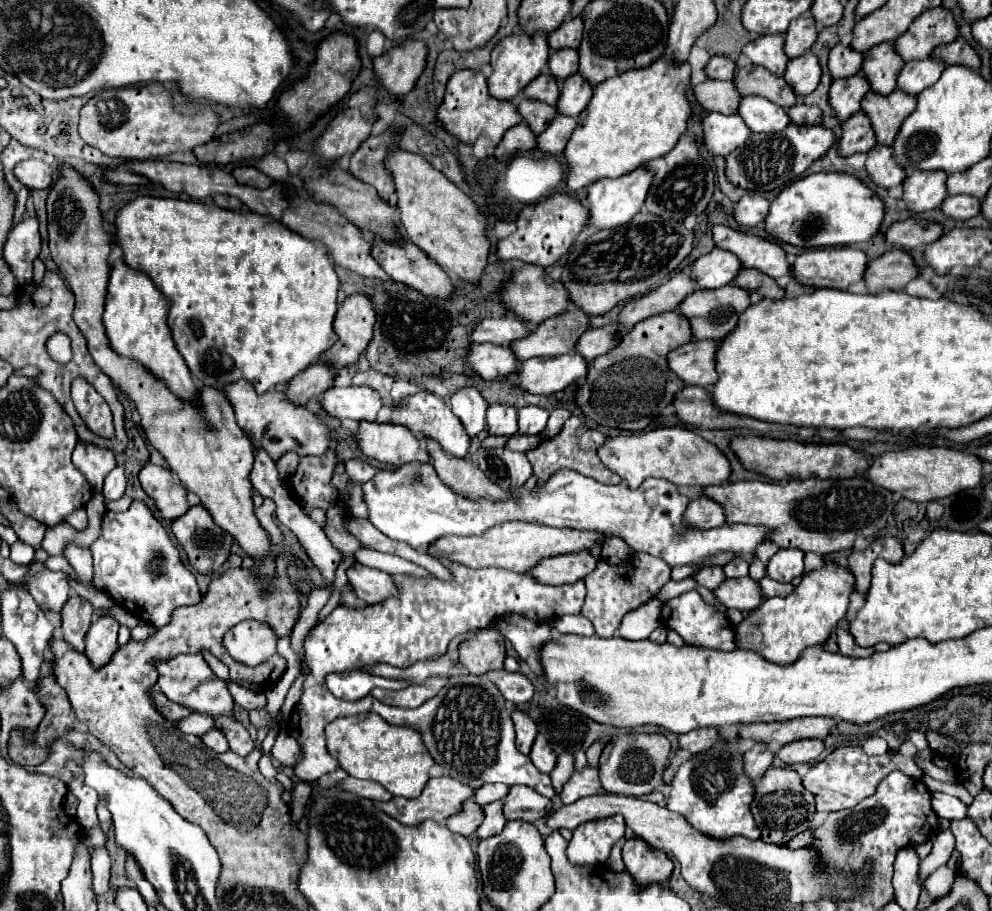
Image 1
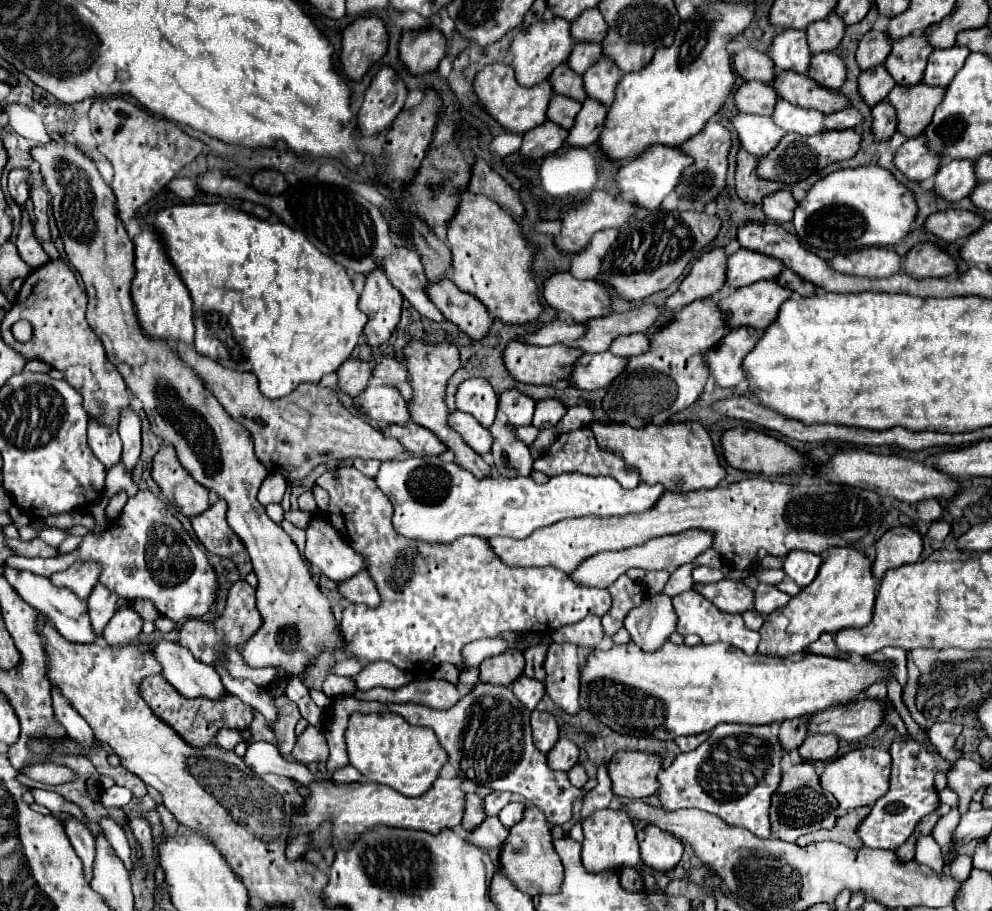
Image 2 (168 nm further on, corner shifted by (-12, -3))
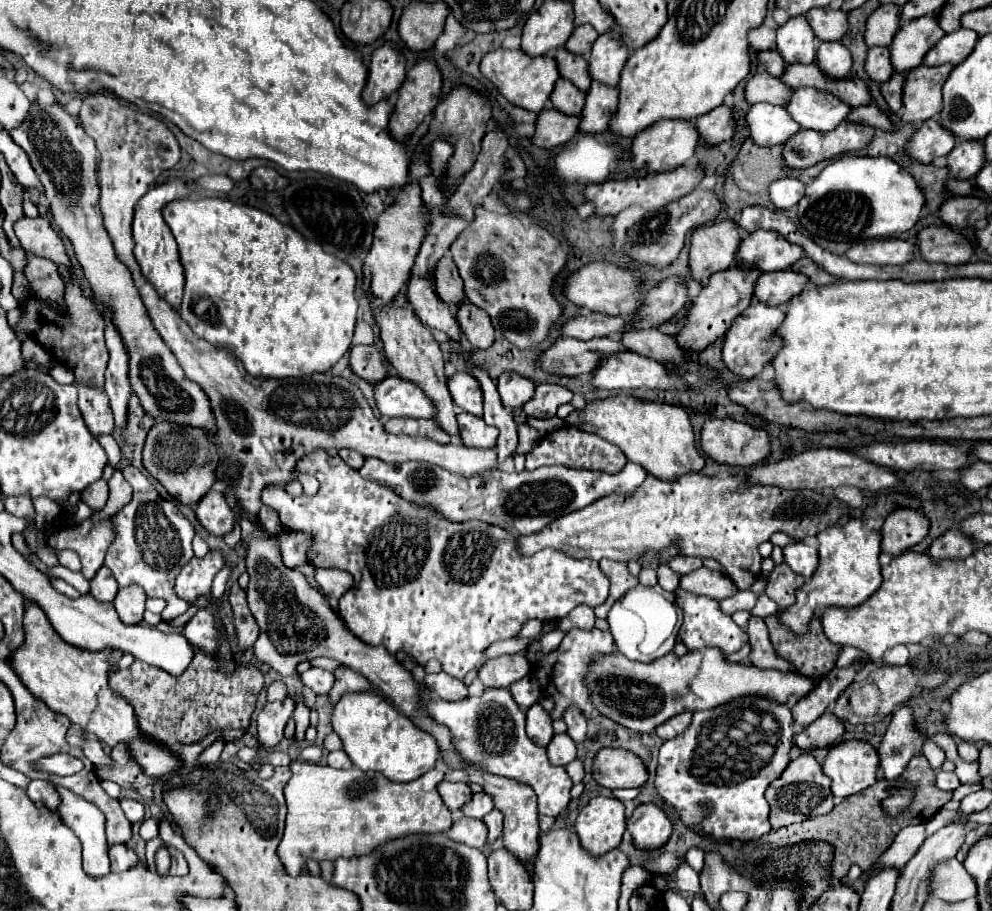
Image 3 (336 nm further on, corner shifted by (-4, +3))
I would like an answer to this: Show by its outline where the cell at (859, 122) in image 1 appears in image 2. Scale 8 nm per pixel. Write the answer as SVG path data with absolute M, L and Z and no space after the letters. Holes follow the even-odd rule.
M884 99L872 109L872 115L874 115L872 129L876 133L876 139L880 139L880 141L890 139L894 135L894 131L896 131L896 125L898 125L896 109Z

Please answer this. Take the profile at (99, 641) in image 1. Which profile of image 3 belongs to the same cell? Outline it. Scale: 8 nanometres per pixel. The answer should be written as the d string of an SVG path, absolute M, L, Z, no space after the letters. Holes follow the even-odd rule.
M136 585L120 589L114 599L114 609L116 609L120 621L124 621L124 625L138 625L142 621L142 613L144 613L144 601L146 601L144 589L140 589Z

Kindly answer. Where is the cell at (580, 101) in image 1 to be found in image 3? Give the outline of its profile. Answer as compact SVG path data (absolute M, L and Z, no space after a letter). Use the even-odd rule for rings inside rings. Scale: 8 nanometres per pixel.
M604 33L596 39L592 53L588 55L588 75L590 79L600 81L602 85L616 87L626 59L628 59L626 45L618 37Z

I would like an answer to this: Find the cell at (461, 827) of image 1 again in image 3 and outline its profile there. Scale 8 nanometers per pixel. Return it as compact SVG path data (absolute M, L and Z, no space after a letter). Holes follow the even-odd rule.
M442 781L438 785L438 793L442 795L444 799L444 805L456 813L462 809L462 805L468 803L468 799L472 797L472 791L466 783L450 783L450 781Z

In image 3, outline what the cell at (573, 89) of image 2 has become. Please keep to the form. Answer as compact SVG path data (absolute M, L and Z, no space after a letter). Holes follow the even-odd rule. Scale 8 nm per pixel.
M558 49L556 51L556 65L560 71L560 77L572 81L580 91L588 91L590 89L590 77L588 77L588 63L584 57L576 57L572 53L568 53L566 49Z

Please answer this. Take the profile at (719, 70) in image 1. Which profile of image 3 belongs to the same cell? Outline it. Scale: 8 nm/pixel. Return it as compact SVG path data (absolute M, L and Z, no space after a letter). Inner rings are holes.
M760 51L758 53L758 61L760 61L760 65L762 65L762 69L764 71L768 71L768 73L772 73L772 77L780 77L782 75L782 71L784 71L784 59L780 57L780 53L778 51Z

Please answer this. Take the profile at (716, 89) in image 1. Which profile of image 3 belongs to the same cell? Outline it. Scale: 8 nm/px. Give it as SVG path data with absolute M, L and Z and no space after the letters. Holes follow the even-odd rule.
M760 71L754 77L750 77L744 89L744 97L750 105L752 103L770 103L770 105L784 107L790 99L790 93L792 93L790 87L786 87L776 77L770 77L766 71Z

